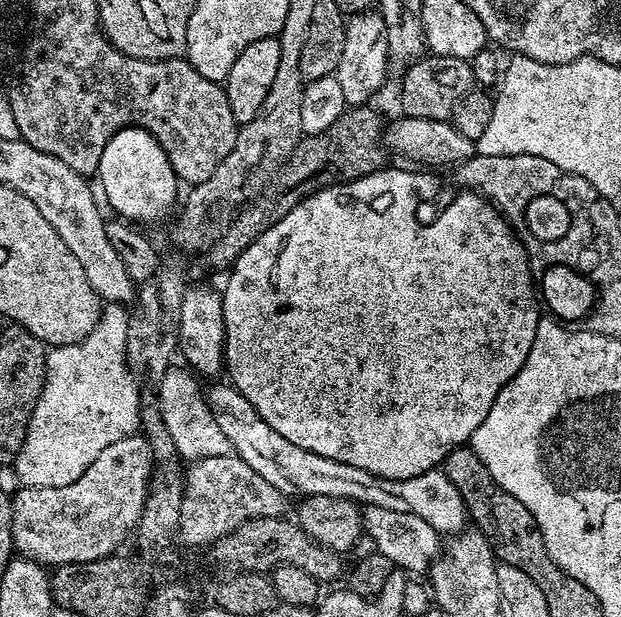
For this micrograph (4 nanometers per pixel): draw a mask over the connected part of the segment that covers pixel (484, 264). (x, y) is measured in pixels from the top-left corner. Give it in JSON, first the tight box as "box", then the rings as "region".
{"box":[222,166,542,478],"region":[[[385,166],[379,168],[377,172],[371,172],[357,180],[351,180],[345,184],[331,184],[328,188],[320,188],[317,192],[311,192],[305,200],[298,202],[298,206],[291,208],[282,219],[274,222],[274,226],[270,226],[270,230],[262,233],[236,259],[236,263],[232,265],[227,273],[227,276],[229,275],[228,285],[222,288],[225,316],[224,362],[226,365],[226,376],[232,387],[237,388],[242,393],[246,398],[246,402],[250,402],[250,406],[254,406],[254,410],[260,415],[262,422],[266,422],[268,426],[274,426],[274,430],[278,430],[278,434],[282,434],[282,438],[294,442],[294,446],[302,446],[302,450],[310,450],[314,454],[322,454],[322,458],[334,458],[334,462],[346,462],[350,466],[358,466],[362,470],[370,470],[376,476],[414,478],[418,474],[433,471],[437,466],[443,465],[444,459],[450,452],[453,452],[455,448],[467,445],[471,441],[474,430],[478,430],[478,426],[482,426],[482,421],[486,419],[486,414],[490,414],[490,406],[494,406],[494,398],[498,398],[498,394],[506,386],[506,382],[510,382],[514,378],[514,374],[518,374],[518,370],[522,370],[522,362],[526,362],[526,354],[530,354],[530,346],[534,346],[534,334],[538,330],[538,322],[542,319],[542,309],[538,303],[538,288],[534,283],[534,272],[532,276],[532,268],[528,265],[530,263],[528,249],[522,243],[522,240],[520,244],[515,230],[512,229],[515,227],[510,223],[508,217],[496,207],[493,201],[487,200],[479,192],[460,190],[458,191],[460,193],[429,224],[423,224],[416,217],[416,211],[419,210],[420,203],[423,200],[428,200],[435,194],[435,178],[428,173],[431,172],[428,170],[411,172],[408,168],[392,167]]]}

